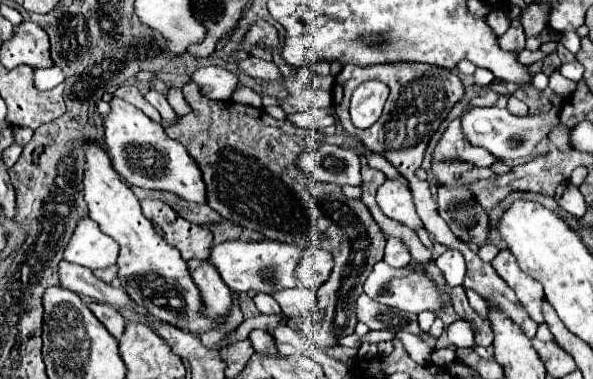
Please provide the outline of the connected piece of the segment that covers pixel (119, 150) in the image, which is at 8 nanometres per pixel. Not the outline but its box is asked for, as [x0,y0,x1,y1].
[103,97,207,205]

